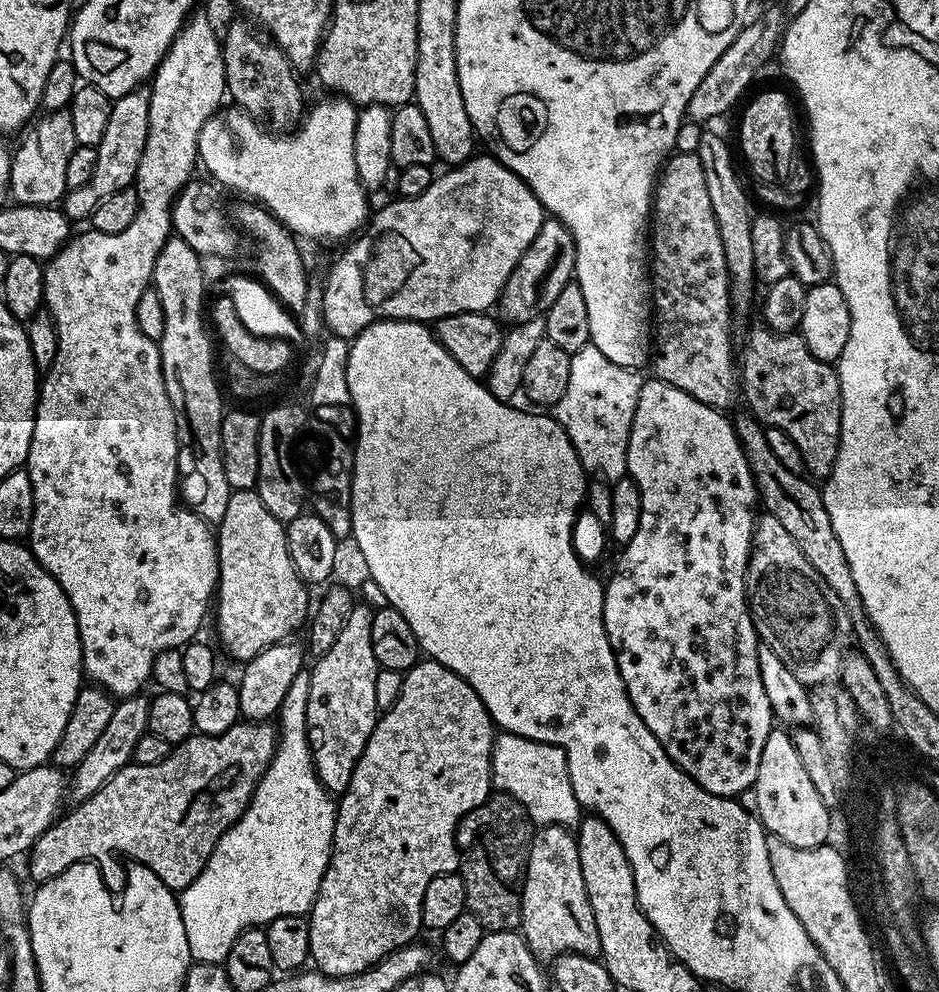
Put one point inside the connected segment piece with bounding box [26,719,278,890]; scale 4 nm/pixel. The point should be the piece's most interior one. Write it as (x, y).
(168, 815)

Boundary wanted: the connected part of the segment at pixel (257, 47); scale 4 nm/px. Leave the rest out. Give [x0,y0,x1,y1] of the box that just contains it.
[222,18,306,134]

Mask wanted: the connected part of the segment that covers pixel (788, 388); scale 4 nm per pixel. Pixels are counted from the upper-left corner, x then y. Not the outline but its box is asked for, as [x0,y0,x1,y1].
[740,326,840,478]

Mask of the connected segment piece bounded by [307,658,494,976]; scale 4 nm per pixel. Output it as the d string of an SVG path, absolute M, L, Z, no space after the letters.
M421 658L414 667L403 673L404 681L399 698L392 703L377 719L374 730L362 750L362 758L358 758L358 766L354 766L354 774L350 778L350 786L339 797L336 805L336 825L332 839L332 857L328 863L326 874L318 886L316 901L312 911L308 913L310 926L310 950L308 951L315 971L324 972L327 976L353 976L372 968L382 958L386 958L394 950L413 943L422 932L422 894L426 894L426 886L436 876L444 872L456 872L462 859L461 849L456 849L456 823L467 812L483 809L493 791L492 786L492 741L494 725L482 698L454 670L442 666L436 660Z

